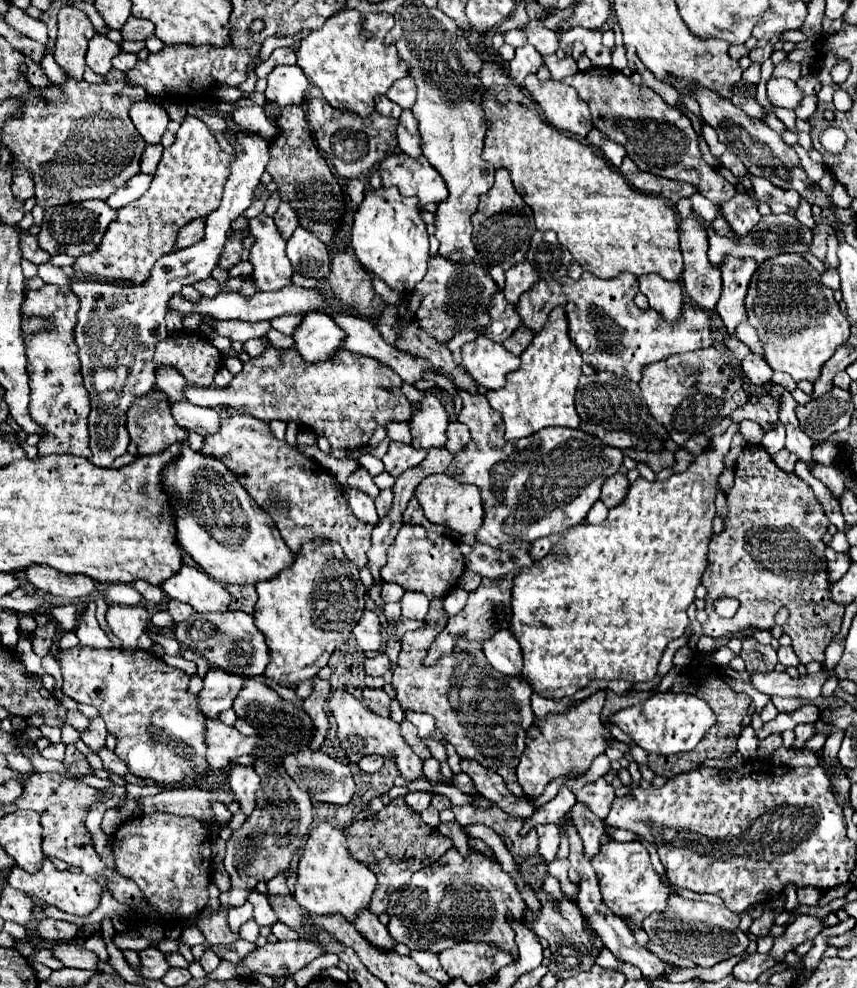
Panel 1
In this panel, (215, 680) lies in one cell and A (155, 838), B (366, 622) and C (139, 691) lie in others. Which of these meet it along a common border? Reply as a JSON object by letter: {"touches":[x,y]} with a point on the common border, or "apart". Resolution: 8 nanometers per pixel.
{"A":"apart","B":"apart","C":{"touches":[198,708]}}

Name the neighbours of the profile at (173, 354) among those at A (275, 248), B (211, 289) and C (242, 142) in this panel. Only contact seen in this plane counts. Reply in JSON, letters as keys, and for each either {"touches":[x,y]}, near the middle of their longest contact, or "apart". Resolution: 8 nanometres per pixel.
{"A":"apart","B":"apart","C":{"touches":[155,348]}}

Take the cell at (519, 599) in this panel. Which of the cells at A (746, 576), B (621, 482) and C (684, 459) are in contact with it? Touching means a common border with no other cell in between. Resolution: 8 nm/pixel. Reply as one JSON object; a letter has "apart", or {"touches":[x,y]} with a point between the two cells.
{"A":{"touches":[706,558]},"B":{"touches":[623,498]},"C":{"touches":[686,468]}}

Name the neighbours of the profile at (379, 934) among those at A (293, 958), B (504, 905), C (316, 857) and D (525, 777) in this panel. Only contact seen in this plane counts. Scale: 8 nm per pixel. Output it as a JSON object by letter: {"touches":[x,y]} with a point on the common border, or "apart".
{"A":"apart","B":{"touches":[390,932]},"C":{"touches":[360,914]},"D":"apart"}

